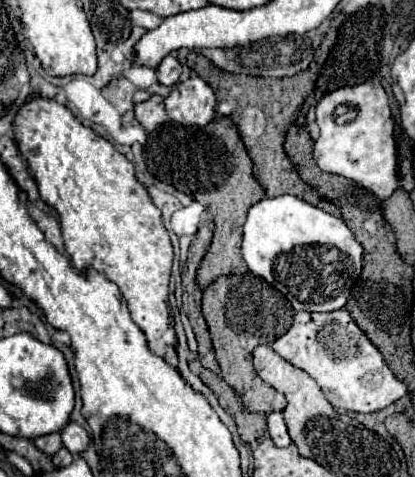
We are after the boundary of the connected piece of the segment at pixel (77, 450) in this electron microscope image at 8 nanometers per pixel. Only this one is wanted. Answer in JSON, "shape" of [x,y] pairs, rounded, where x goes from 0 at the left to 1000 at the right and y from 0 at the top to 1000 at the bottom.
{"shape":[[[169,883],[145,908],[149,908],[149,929],[154,929],[154,937],[159,937],[173,954],[193,954],[193,950],[212,937],[212,929],[217,929],[217,916],[212,916],[207,899],[202,899],[198,891],[178,887],[178,883]]]}

